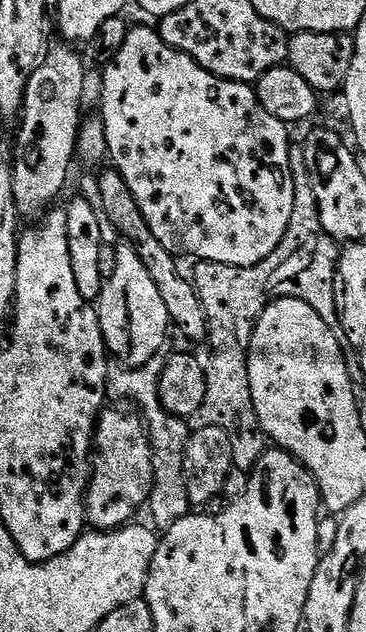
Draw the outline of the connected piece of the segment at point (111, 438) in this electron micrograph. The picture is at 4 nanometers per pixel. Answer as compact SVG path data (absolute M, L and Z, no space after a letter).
M111 408L101 412L96 421L94 451L90 457L92 479L88 482L86 520L96 530L123 528L139 508L141 511L147 505L154 482L152 447L143 419L135 411L119 412Z

